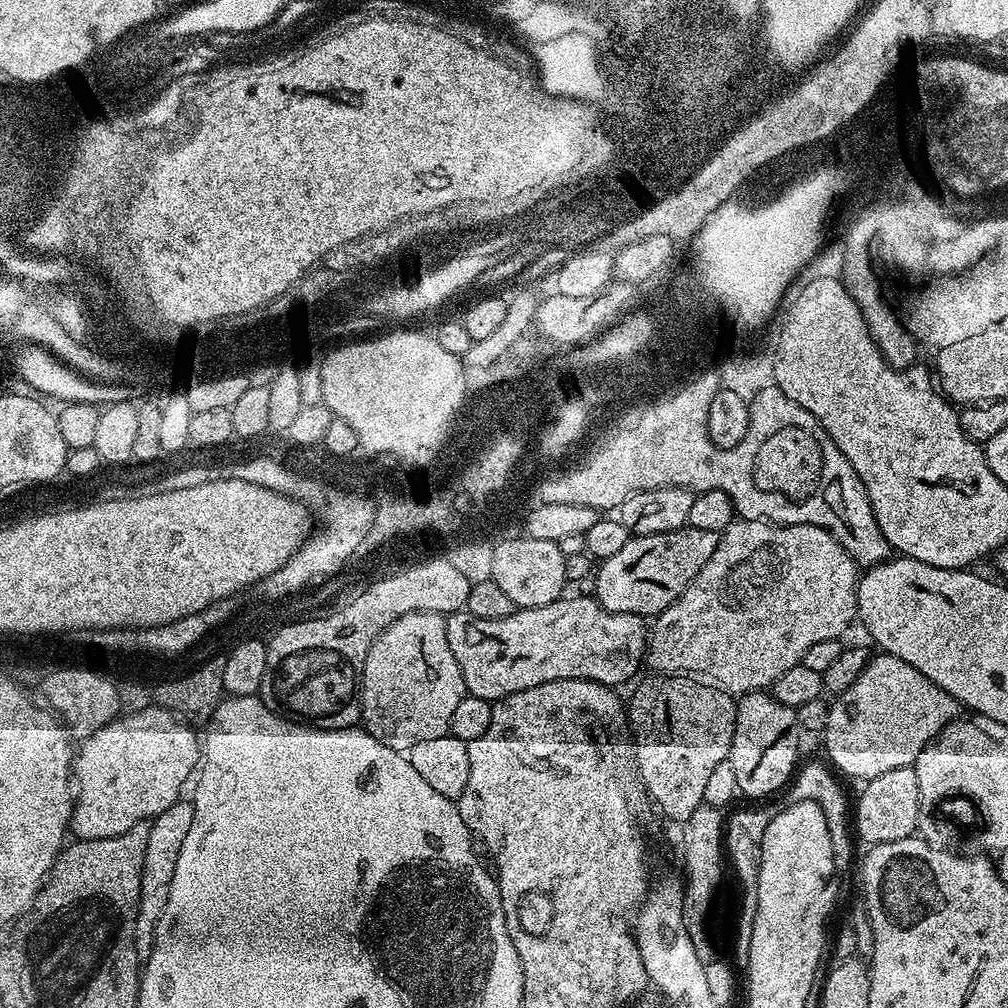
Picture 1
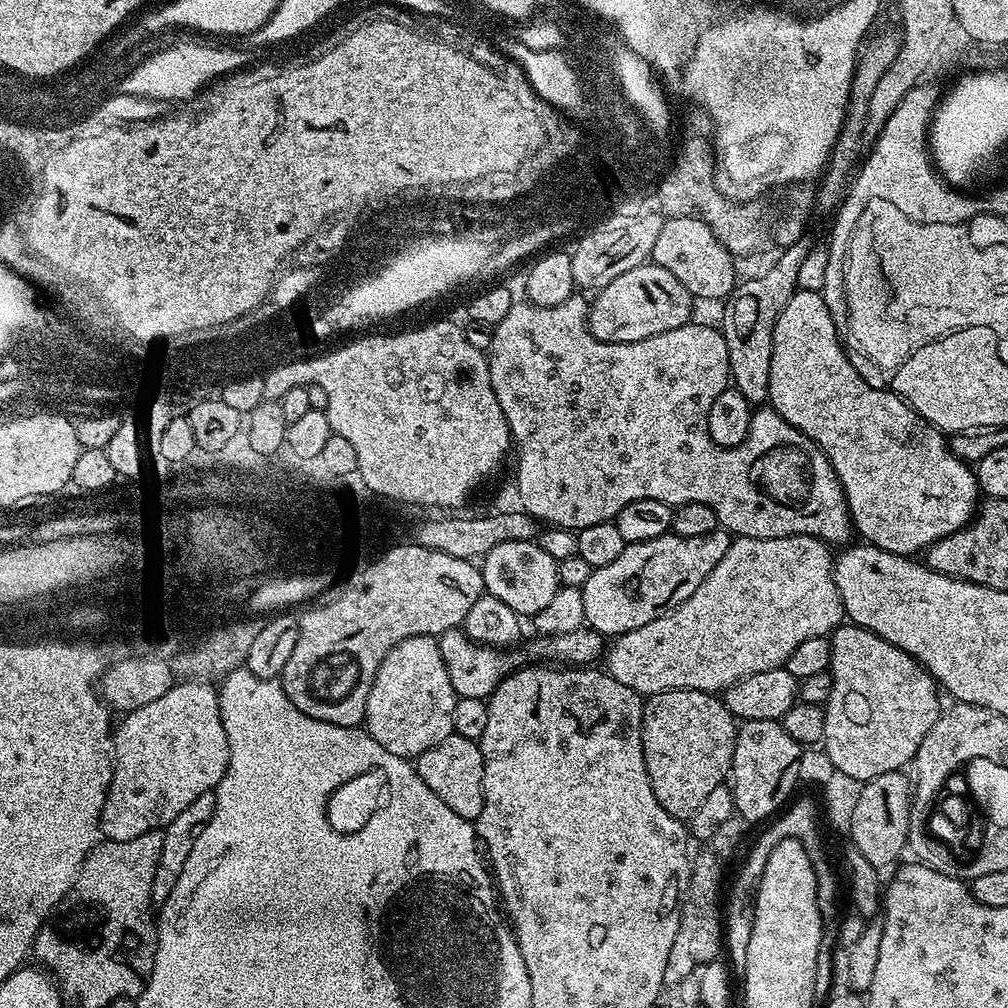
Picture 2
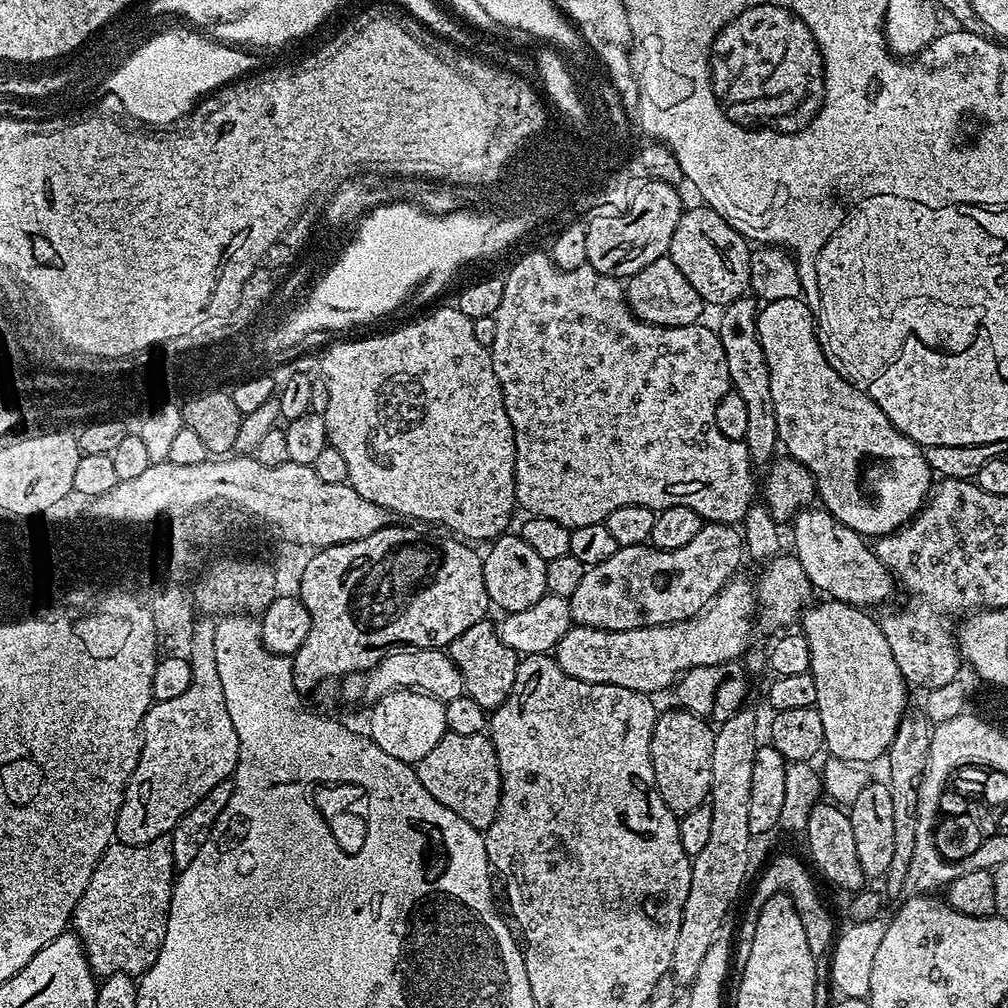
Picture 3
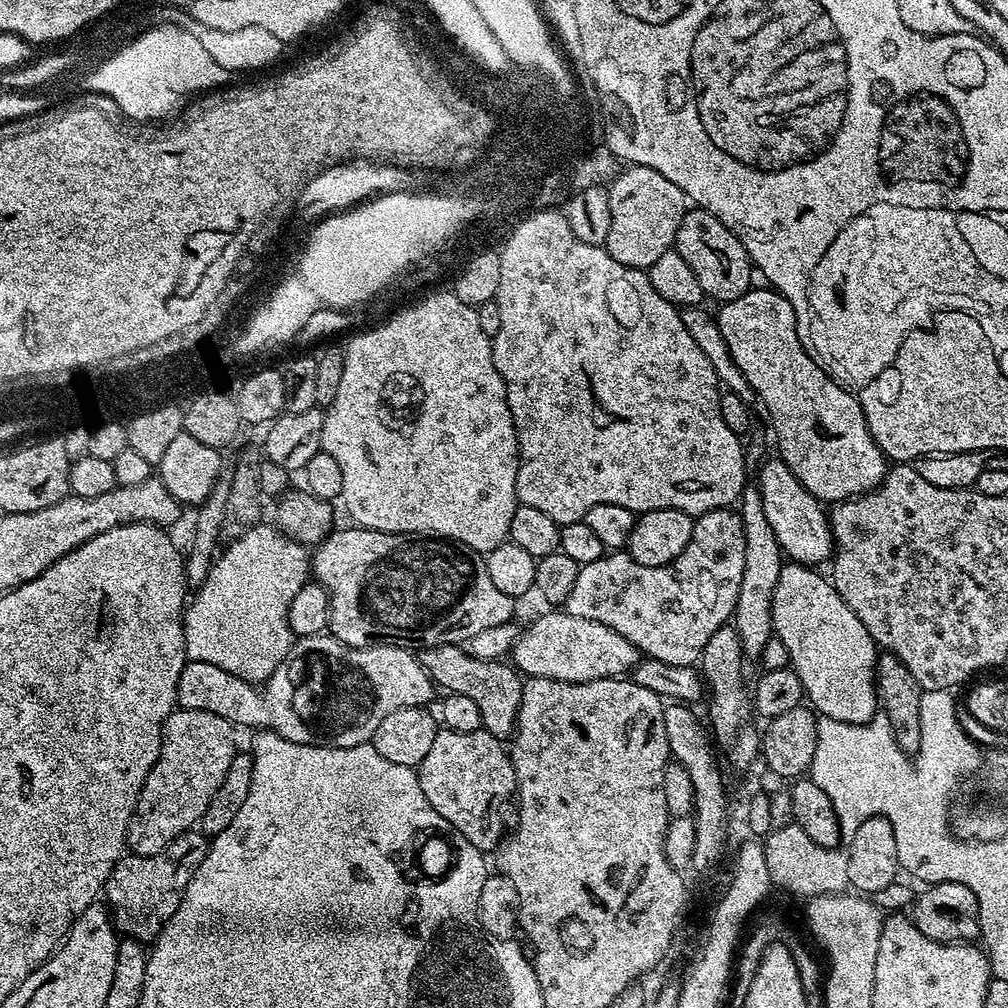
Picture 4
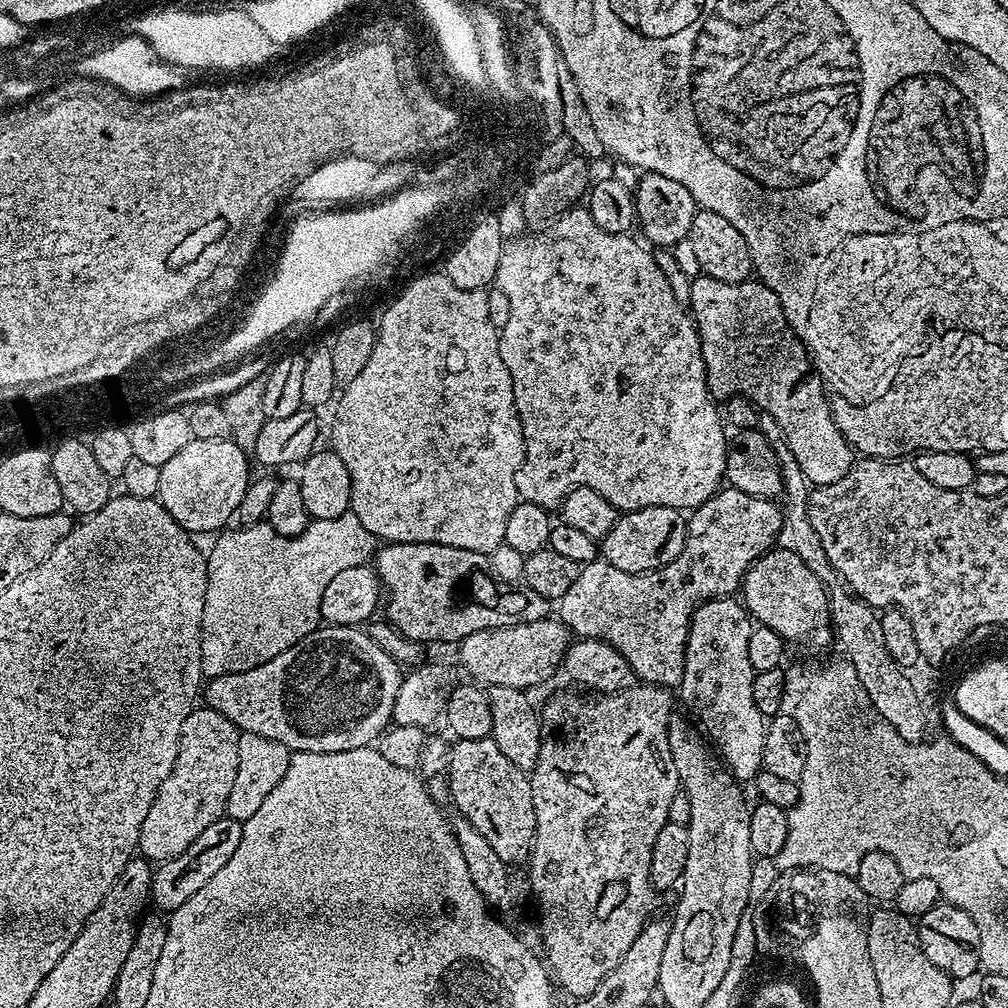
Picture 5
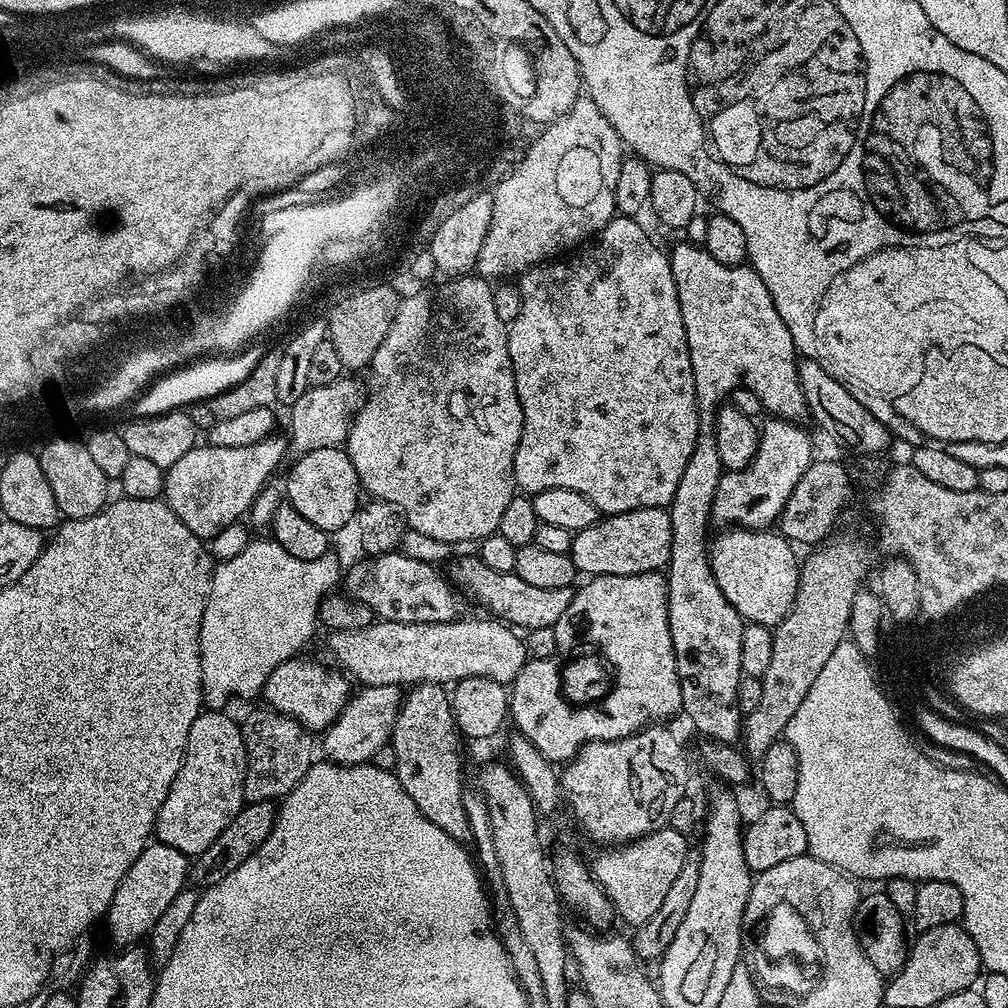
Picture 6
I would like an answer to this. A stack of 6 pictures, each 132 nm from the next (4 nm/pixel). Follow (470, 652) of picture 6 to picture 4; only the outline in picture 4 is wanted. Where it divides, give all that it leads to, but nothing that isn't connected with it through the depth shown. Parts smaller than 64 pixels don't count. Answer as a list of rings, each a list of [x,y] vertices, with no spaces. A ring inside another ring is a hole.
[[[548,610],[528,629],[519,633],[513,645],[510,660],[525,677],[554,678],[571,684],[581,684],[591,680],[610,680],[631,673],[640,663],[642,653],[622,634],[590,622],[590,618],[578,618],[567,610]]]

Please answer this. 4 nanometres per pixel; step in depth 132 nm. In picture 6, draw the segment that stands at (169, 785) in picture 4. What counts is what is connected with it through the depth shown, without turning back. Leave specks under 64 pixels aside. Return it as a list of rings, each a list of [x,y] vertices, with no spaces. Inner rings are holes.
[[[224,710],[201,711],[194,726],[190,726],[190,734],[184,747],[184,761],[156,815],[155,839],[166,846],[174,846],[174,850],[189,858],[201,856],[207,848],[214,846],[214,838],[218,838],[218,834],[222,834],[222,830],[226,830],[230,822],[234,822],[234,818],[246,804],[244,775],[248,751],[244,745],[241,725],[237,721],[235,724],[226,713]]]

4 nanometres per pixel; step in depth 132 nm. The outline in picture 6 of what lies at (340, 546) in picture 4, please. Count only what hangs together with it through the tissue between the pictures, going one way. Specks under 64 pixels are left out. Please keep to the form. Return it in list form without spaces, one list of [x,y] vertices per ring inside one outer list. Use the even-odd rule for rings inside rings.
[[[476,554],[462,557],[450,571],[450,579],[465,601],[473,600],[481,604],[488,611],[485,613],[520,630],[555,628],[558,618],[562,618],[566,606],[570,606],[572,601],[572,588],[545,590],[539,586],[530,586],[522,582],[522,578],[518,578],[515,572],[490,570],[490,566],[486,566],[486,562],[482,562]]]

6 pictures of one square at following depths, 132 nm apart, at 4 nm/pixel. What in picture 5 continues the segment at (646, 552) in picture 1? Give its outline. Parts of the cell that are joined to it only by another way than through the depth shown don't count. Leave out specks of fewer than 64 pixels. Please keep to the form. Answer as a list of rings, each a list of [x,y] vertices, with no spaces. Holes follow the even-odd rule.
[[[731,486],[721,487],[687,517],[686,542],[682,546],[682,554],[678,554],[674,562],[653,572],[627,572],[618,570],[618,566],[610,566],[603,558],[597,558],[581,567],[574,586],[562,594],[558,602],[558,619],[566,625],[569,633],[577,637],[605,640],[617,648],[641,681],[658,684],[669,690],[675,689],[683,680],[688,630],[696,608],[708,600],[731,597],[735,588],[737,591],[743,585],[744,576],[752,565],[776,544],[783,516],[781,505],[775,499],[763,500]]]

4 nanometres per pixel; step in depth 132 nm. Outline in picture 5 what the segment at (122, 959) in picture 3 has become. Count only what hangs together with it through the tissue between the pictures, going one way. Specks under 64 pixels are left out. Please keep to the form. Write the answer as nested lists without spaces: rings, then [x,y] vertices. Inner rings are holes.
[[[221,818],[215,820],[198,838],[194,838],[191,848],[187,848],[180,856],[174,857],[173,860],[165,860],[155,865],[152,873],[152,891],[150,893],[151,903],[156,903],[161,908],[159,911],[164,914],[171,914],[186,898],[191,898],[193,894],[198,894],[226,862],[230,862],[231,855],[238,848],[238,842],[242,838],[243,823],[238,820]]]

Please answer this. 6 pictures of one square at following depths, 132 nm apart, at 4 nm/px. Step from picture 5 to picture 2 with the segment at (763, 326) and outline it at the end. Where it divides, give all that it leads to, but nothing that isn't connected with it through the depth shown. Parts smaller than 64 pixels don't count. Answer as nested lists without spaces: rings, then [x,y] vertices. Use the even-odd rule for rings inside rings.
[[[800,288],[786,302],[774,326],[768,400],[785,422],[815,440],[827,454],[861,541],[899,556],[923,553],[934,542],[965,528],[976,515],[982,496],[976,473],[952,452],[945,433],[926,423],[904,399],[887,387],[875,388],[860,377],[840,343],[833,315],[819,291]]]

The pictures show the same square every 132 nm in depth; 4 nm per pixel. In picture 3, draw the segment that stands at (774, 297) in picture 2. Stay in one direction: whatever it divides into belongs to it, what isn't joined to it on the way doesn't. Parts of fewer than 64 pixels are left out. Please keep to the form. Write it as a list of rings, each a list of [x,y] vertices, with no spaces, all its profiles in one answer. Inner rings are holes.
[[[751,295],[740,296],[736,301],[724,306],[719,313],[721,316],[718,333],[726,352],[731,391],[738,393],[746,401],[747,425],[743,442],[748,448],[748,457],[752,459],[753,465],[768,466],[777,455],[775,452],[776,448],[778,452],[780,435],[778,418],[774,414],[774,398],[770,394],[770,366],[766,366],[766,354],[758,338],[757,311],[757,301]]]

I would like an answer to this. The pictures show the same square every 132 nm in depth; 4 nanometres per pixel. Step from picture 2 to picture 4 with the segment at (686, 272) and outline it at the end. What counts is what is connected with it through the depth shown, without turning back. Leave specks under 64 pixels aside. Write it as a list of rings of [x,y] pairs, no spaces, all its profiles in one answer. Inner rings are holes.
[[[693,207],[685,211],[678,234],[675,235],[674,249],[696,274],[707,299],[712,298],[716,300],[715,303],[721,304],[733,301],[751,289],[749,280],[754,266],[748,251],[716,215],[704,208]]]

